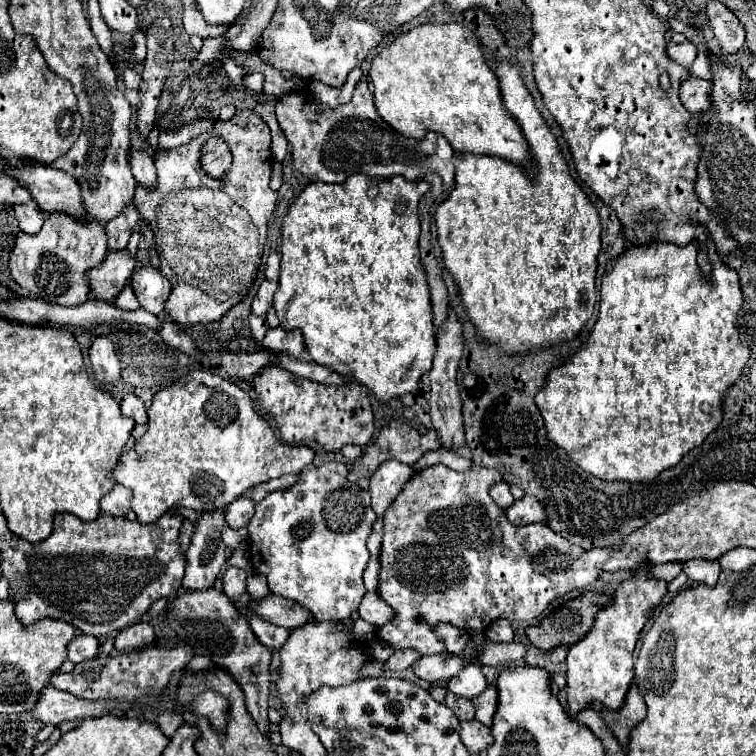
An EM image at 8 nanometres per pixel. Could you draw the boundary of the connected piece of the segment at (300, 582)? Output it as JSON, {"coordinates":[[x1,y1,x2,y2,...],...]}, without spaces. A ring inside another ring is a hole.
{"coordinates":[[329,461,313,469,303,469,299,477,293,487,277,489,257,503,255,515,249,521,251,563,257,573,267,577,273,595,301,603,319,621,347,621,367,593,363,585,363,571,369,561,365,541,377,519,371,509,371,495,357,483,347,481,345,463]]}

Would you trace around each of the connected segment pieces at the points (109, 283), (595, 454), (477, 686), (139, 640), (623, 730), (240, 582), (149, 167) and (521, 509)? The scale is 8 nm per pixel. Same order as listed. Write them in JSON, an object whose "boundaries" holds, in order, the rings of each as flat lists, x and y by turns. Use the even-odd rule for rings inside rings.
{"boundaries":[[[127,249,109,253,99,267,87,273,93,295,101,301,111,303,131,281,131,275,139,265,139,257,131,255]],[[693,241,687,247,677,247,673,243,657,243,655,247,631,247,627,249,623,255,619,255,617,259,613,259,607,265,607,271,603,275,603,283,601,283,601,307,599,307,599,319,589,335,589,339,585,341,585,345,579,349,579,353,575,353,569,361,565,361,561,367,555,367,555,371,551,371,545,379,545,385,541,387,541,391,535,397,535,403,543,415,545,421,545,429,547,429,547,437,549,441,553,441,557,447,565,449,567,455,583,469,589,471,589,475,595,475,597,479,603,481,629,481,629,483,639,483,639,481,651,481,655,479,661,471,677,465,693,447,699,447,705,437,717,429,717,425,723,421,723,397,725,391,735,385,735,381,741,377,741,371,749,359,749,347,741,345,741,337,737,331,737,315,743,307,743,295,741,295,741,287,739,287,739,275,737,271,729,269,723,265,723,261,719,259,719,255,715,253,715,247,711,241,707,241,707,249,709,249,709,259,713,263,713,271,711,271,711,279,709,283,705,279,701,279,701,271,697,267,697,249,699,245]],[[469,663,467,667,463,667,447,683,449,691,453,691,455,695,465,697,465,699,473,699,473,697,481,695,485,691,485,687,487,687,487,679,485,679,485,675,477,663]],[[135,623,131,627,125,627,117,633,115,637,115,649,117,651,133,651,133,649,143,649,153,643,153,627,149,623]],[[635,685,629,689,625,705,623,705,621,711,601,713,603,721,611,727,613,735,617,737,617,741,623,747,629,745,629,737,631,737,633,727,637,727,637,723,641,723,645,719,645,715,647,715,647,707,645,707,645,701,643,701,643,697,641,697,641,693,637,691]],[[227,567,223,575,223,593,229,599,237,599,239,595,245,593,245,571,239,567]],[[131,149,129,163,131,163,131,169,133,169,133,175,135,175,137,183,145,189,155,189,157,173,155,173,155,165,153,165,151,155,145,153,145,151]],[[525,495,523,499,515,501,513,505,509,505,505,509,507,517,511,523,515,525,527,525,527,523,545,523,545,509,541,507,541,503,531,497]]]}

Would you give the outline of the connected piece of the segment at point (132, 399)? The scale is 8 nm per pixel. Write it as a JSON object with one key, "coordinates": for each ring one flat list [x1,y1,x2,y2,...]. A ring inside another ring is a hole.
{"coordinates":[[125,395,121,399,121,411,125,417,131,417,135,423,145,425,147,423,147,411,143,401,137,395]]}

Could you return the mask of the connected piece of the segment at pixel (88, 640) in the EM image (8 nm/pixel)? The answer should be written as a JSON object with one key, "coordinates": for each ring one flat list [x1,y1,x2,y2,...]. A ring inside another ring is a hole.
{"coordinates":[[79,635,73,639,73,643,69,643,67,649,69,649,69,659,73,663,81,663,99,653,99,641,97,637,91,637,91,635]]}

